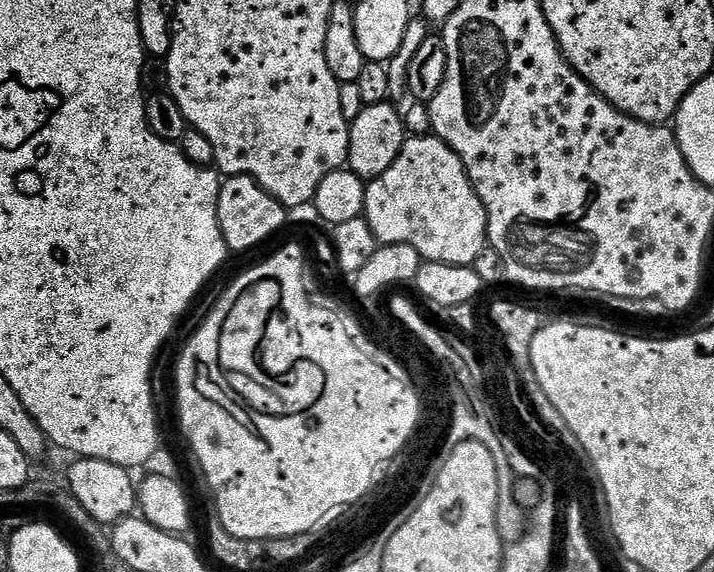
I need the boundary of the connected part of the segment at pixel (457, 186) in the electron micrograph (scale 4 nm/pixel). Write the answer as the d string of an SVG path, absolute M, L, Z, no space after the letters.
M435 134L405 139L394 166L365 187L363 217L381 245L409 244L433 264L472 266L486 252L486 210L458 154Z

